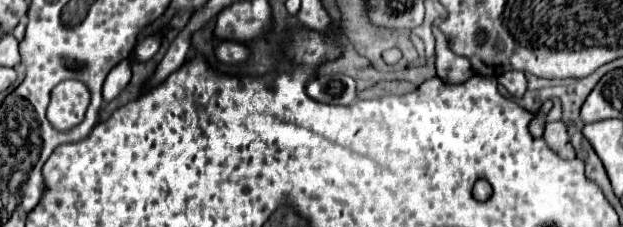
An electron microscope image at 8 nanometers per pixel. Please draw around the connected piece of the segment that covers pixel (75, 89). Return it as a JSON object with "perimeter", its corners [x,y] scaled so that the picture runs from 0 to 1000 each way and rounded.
{"perimeter":[[[101,357],[85,392],[75,471],[75,524],[95,577],[127,551],[144,454],[144,405],[133,366]]]}

